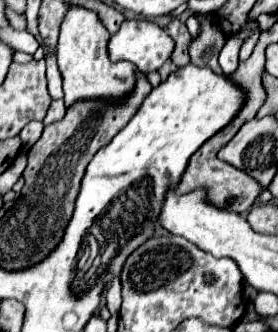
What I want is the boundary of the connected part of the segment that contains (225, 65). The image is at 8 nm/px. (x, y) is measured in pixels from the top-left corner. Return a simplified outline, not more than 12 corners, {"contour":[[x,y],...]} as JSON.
{"contour":[[249,30],[228,38],[219,54],[223,74],[233,74]]}

